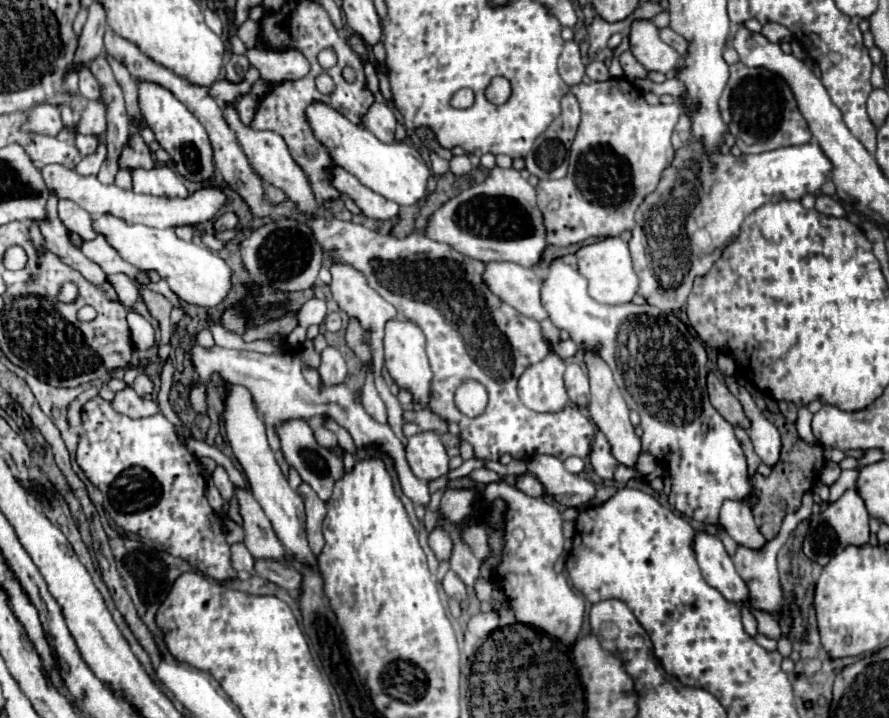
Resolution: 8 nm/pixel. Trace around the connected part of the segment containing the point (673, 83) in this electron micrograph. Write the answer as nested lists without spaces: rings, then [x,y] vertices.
[[[672,78],[672,80],[666,80],[666,82],[658,84],[656,92],[660,92],[660,94],[672,94],[674,98],[682,98],[686,94],[686,88],[684,88],[684,84],[678,78]]]

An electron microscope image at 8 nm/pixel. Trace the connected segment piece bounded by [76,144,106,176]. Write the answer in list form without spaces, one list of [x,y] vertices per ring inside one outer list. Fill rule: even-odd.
[[[100,144],[94,154],[88,154],[88,156],[84,156],[84,158],[80,160],[80,164],[76,166],[76,172],[82,174],[82,176],[98,174],[104,158],[106,158],[106,144]]]

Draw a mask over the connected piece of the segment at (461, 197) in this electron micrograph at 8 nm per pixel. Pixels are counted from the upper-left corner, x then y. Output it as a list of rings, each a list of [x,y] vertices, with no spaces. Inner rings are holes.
[[[492,168],[490,176],[444,202],[426,222],[424,234],[450,244],[460,254],[482,262],[516,262],[536,266],[546,248],[542,214],[536,208],[536,190],[514,168]]]

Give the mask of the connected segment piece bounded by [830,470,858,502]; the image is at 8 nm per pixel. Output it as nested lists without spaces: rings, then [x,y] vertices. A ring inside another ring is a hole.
[[[844,470],[842,476],[830,486],[830,502],[838,500],[848,488],[852,488],[856,484],[856,478],[858,478],[858,470]]]

